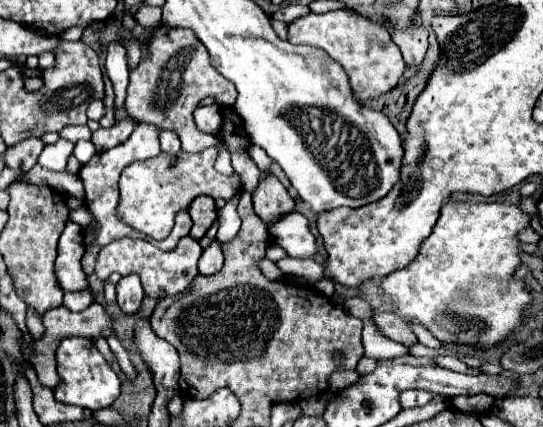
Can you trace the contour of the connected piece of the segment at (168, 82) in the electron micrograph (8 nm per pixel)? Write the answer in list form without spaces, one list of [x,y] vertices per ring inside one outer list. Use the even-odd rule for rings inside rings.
[[[159,25],[153,33],[149,59],[139,63],[129,75],[127,113],[137,123],[155,123],[163,129],[179,133],[183,151],[203,151],[207,147],[221,147],[219,137],[195,133],[193,109],[205,99],[215,97],[219,103],[235,103],[237,91],[211,63],[205,45],[191,33],[191,29],[171,29]]]

